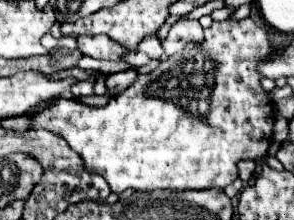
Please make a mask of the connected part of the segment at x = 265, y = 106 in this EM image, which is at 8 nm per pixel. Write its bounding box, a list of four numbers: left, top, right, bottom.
[29,17,273,193]

